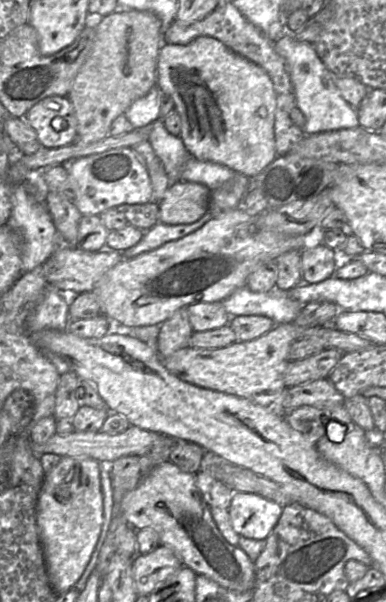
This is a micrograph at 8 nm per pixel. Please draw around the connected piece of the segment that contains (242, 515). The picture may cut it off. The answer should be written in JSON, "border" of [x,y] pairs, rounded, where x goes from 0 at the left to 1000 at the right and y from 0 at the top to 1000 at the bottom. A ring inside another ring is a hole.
{"border":[[[609,817],[591,847],[614,887],[687,897],[725,862],[733,842],[661,819]]]}

